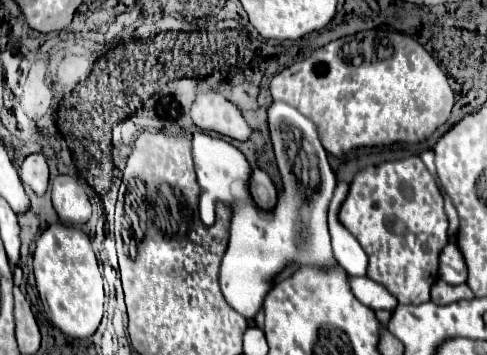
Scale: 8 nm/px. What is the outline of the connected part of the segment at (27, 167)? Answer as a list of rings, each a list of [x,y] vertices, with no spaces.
[[[42,152],[26,156],[20,166],[20,180],[22,184],[30,186],[38,196],[44,196],[48,188],[48,164]]]

